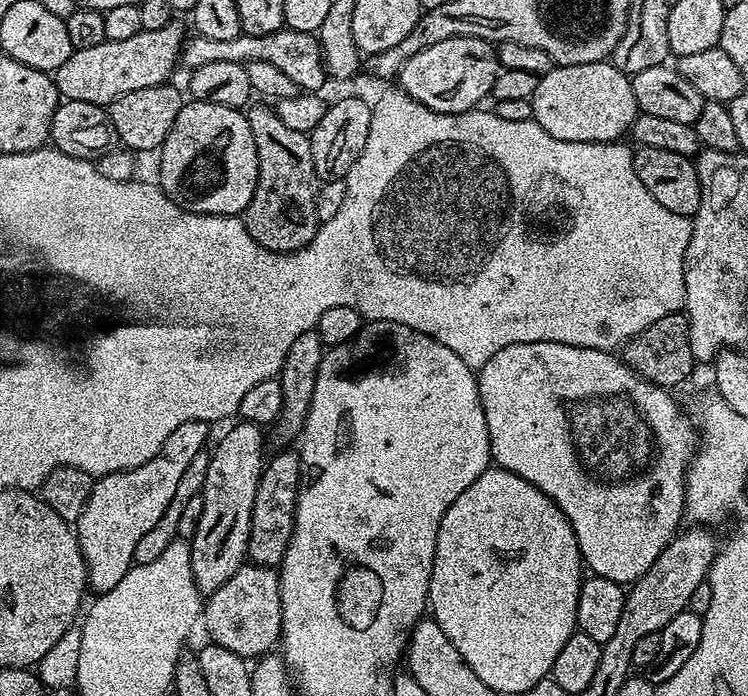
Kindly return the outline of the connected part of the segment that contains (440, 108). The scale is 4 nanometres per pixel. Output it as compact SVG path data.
M459 36L458 38L446 38L446 42L434 42L434 46L426 46L406 66L402 66L398 77L399 87L406 94L410 94L418 102L422 102L430 110L435 112L470 112L485 99L489 99L496 76L501 72L500 61L496 59L495 47L489 41L482 38L470 38Z

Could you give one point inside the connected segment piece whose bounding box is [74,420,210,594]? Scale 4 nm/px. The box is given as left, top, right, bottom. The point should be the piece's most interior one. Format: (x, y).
(122, 506)

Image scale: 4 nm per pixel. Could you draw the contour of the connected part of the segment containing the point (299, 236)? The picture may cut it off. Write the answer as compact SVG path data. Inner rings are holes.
M256 103L247 109L246 115L250 134L254 134L254 150L258 150L258 182L254 198L244 207L242 219L258 246L271 252L297 252L314 238L322 223L318 218L318 190L322 181L314 170L309 137L285 126L275 107Z

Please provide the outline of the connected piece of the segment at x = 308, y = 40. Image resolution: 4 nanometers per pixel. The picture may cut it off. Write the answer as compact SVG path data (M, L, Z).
M287 26L279 32L271 32L265 36L245 36L241 34L233 40L219 40L193 35L185 39L180 53L179 63L191 70L198 66L206 66L206 62L238 62L247 65L250 60L270 62L270 66L278 66L282 74L286 74L296 84L297 89L308 94L321 91L326 73L324 71L324 55L320 49L320 41L313 33L299 32Z

